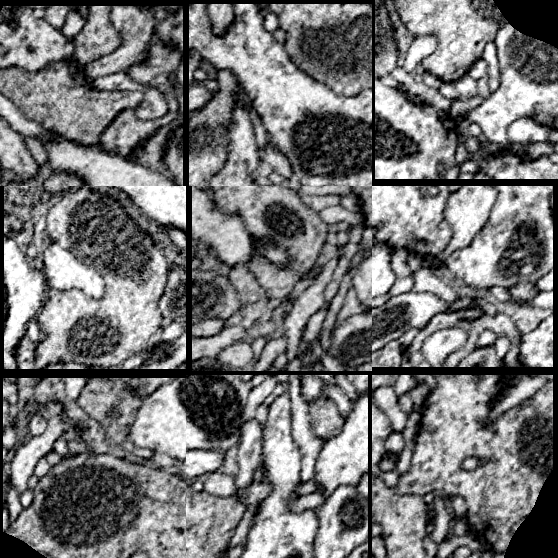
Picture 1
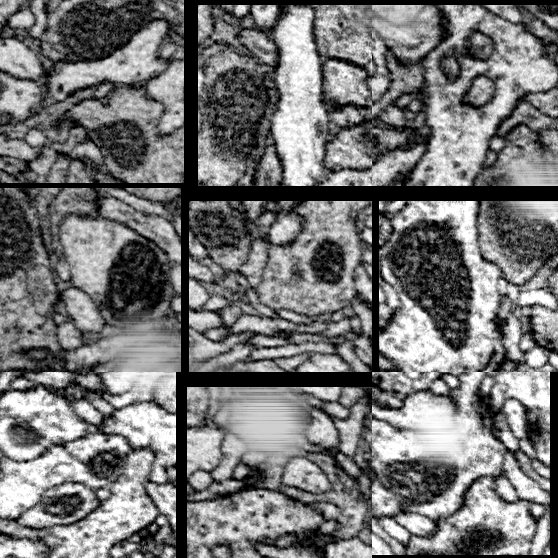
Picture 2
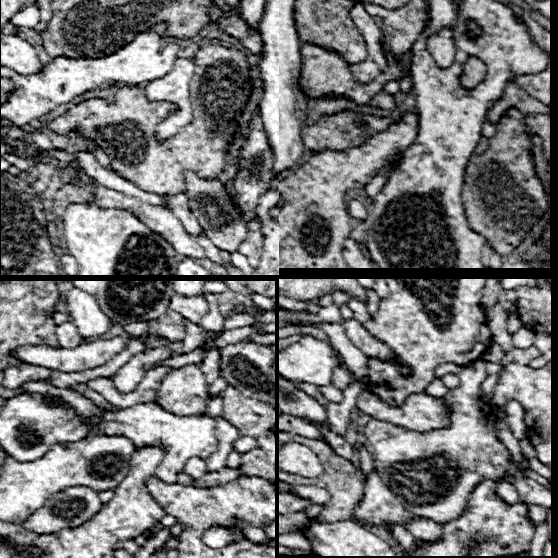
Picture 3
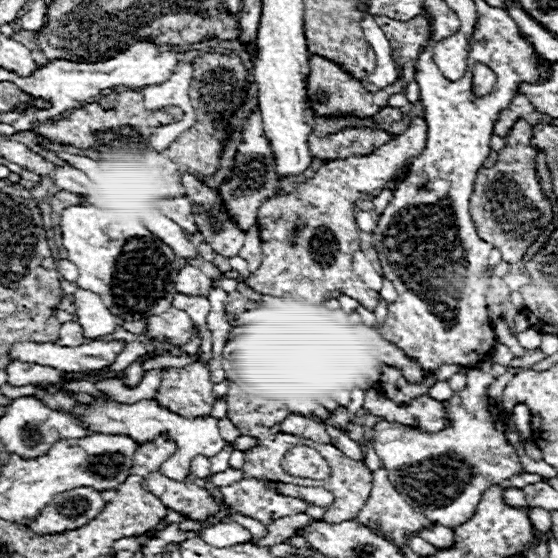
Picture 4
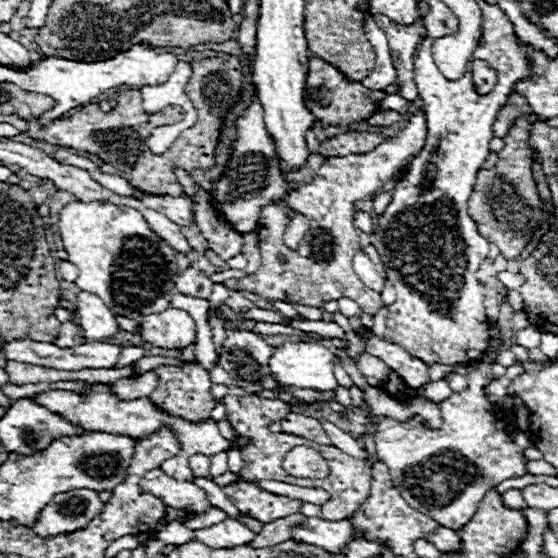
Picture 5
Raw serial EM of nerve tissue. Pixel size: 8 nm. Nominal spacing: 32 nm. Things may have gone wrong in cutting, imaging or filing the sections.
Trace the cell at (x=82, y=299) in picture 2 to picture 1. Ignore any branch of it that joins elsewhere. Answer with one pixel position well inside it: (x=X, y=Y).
(x=194, y=463)

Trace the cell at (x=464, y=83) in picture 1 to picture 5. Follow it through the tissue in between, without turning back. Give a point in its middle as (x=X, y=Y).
(x=529, y=338)

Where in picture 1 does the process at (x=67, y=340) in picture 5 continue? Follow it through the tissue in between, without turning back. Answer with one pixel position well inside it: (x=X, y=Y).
(x=219, y=485)

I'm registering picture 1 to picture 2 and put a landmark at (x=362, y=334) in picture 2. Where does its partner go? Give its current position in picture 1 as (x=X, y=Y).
(x=360, y=229)

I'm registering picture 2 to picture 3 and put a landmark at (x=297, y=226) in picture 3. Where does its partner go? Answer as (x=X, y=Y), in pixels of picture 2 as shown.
(x=309, y=253)

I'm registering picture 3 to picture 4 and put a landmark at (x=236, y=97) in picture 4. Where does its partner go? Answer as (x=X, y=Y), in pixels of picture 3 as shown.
(x=237, y=92)

